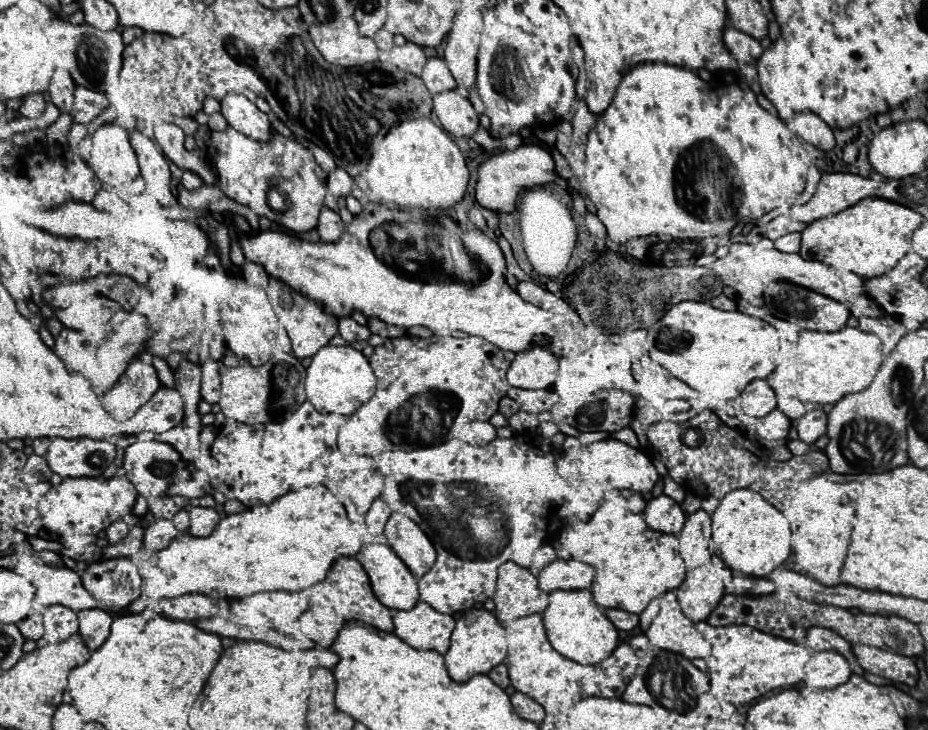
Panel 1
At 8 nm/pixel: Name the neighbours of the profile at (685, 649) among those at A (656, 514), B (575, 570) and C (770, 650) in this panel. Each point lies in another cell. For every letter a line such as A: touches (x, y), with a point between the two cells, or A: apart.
A: apart
B: apart
C: touches (705, 639)

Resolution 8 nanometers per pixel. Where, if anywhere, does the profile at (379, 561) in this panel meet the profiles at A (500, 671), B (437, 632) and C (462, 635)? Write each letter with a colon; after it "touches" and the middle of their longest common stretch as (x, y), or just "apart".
A: apart
B: touches (406, 609)
C: apart

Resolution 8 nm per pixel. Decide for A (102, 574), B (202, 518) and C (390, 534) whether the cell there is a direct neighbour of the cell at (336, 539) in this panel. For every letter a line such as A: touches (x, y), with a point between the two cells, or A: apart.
A: touches (140, 575)
B: touches (206, 535)
C: apart

